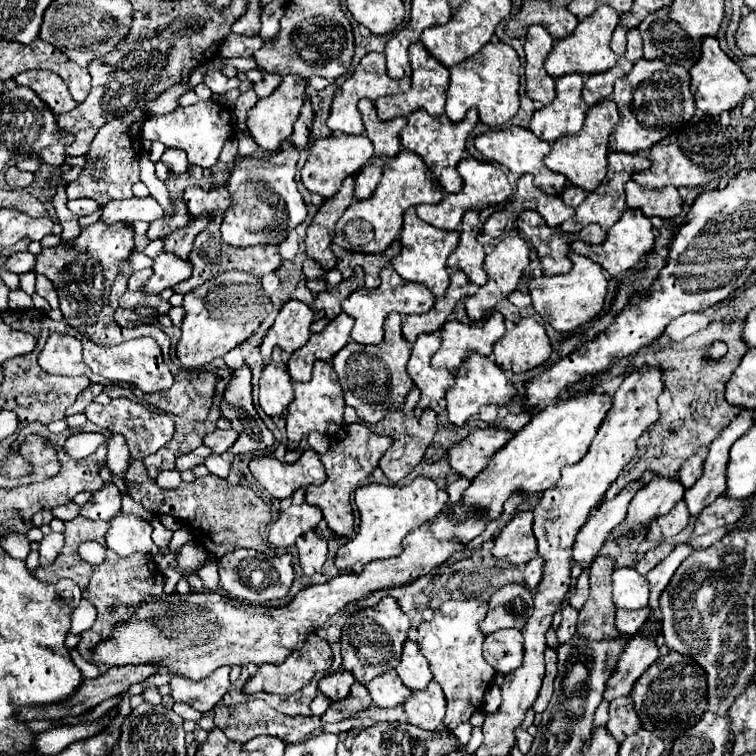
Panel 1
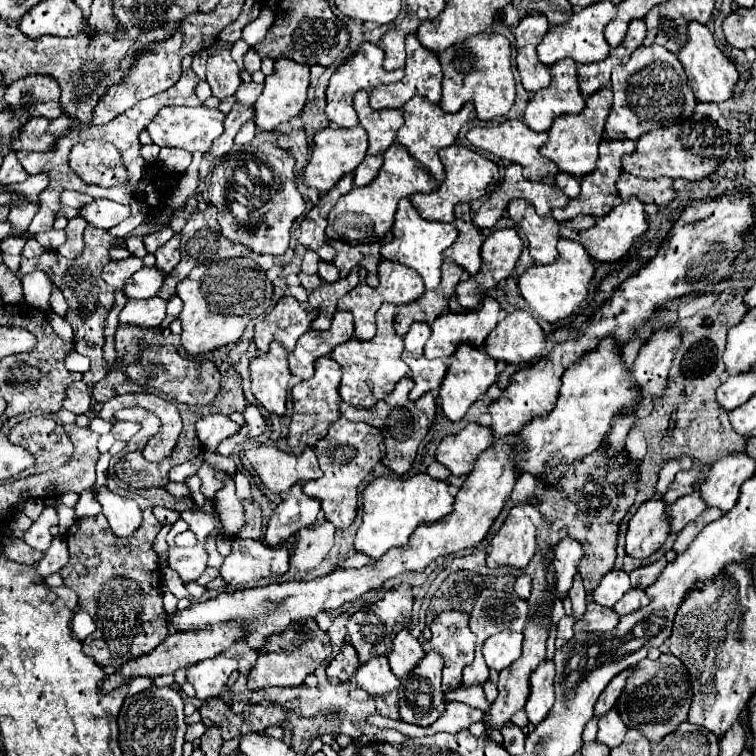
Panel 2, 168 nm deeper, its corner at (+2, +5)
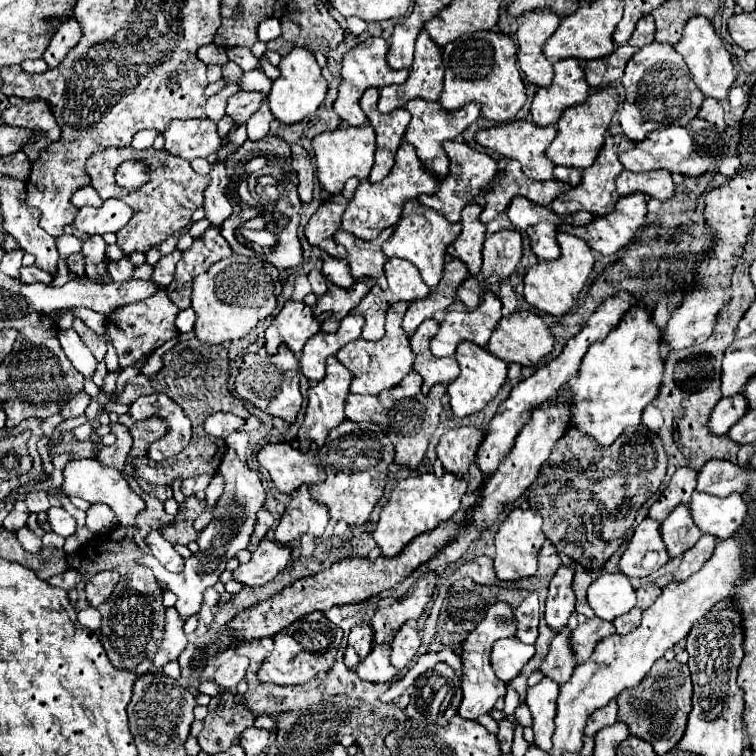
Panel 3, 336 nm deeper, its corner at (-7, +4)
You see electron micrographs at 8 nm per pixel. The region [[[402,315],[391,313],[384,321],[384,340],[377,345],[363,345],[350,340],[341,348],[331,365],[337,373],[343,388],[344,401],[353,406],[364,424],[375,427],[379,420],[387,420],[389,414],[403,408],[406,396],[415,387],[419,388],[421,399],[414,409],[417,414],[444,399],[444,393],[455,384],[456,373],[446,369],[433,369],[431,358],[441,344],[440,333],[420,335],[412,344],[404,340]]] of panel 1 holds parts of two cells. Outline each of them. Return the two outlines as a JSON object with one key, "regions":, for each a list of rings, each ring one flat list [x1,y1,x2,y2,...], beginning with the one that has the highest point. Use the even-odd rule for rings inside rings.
{"regions":[[[391,313,384,321,384,340,377,345,363,345,350,340,341,348,331,365,337,373,339,384,343,388,344,401,353,406,364,424,375,427,379,420,387,420,389,414,403,408,406,396,415,388,406,366,411,357,412,343,404,340,402,315]],[[440,333,420,335,412,345,406,370,419,388,421,399,414,409,417,414,444,399,444,393,455,384,456,373,446,369,433,369,431,358,441,344]]]}

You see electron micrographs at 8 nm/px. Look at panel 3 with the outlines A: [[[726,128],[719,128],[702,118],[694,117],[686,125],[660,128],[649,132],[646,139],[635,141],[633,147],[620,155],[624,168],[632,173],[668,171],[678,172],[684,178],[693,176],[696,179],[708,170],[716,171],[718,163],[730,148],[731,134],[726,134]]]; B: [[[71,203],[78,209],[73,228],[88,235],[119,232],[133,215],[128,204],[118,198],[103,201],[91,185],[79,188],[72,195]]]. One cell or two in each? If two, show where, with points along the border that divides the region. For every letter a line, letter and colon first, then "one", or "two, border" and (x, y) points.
A: one
B: two, border (103, 201), (98, 207), (84, 205), (78, 209)

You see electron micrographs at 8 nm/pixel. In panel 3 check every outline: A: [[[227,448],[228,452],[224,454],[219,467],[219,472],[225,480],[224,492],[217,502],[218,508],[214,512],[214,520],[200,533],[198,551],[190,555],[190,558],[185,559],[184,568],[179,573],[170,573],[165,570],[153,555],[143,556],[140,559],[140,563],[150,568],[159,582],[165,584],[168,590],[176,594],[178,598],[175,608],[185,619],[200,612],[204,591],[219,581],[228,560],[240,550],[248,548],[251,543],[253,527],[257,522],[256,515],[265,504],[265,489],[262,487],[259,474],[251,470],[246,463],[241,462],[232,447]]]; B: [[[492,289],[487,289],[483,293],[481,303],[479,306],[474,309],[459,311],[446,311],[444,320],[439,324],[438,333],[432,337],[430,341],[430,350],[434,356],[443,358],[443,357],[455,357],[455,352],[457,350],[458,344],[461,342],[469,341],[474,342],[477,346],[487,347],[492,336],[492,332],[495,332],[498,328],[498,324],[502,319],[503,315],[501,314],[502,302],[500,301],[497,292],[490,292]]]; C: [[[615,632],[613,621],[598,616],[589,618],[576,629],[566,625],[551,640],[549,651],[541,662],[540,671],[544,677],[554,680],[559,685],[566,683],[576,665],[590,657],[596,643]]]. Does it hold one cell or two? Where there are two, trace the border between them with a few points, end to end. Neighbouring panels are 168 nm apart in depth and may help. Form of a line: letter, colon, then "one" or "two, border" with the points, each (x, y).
A: one
B: one
C: two, border (571, 629), (570, 642), (576, 664)

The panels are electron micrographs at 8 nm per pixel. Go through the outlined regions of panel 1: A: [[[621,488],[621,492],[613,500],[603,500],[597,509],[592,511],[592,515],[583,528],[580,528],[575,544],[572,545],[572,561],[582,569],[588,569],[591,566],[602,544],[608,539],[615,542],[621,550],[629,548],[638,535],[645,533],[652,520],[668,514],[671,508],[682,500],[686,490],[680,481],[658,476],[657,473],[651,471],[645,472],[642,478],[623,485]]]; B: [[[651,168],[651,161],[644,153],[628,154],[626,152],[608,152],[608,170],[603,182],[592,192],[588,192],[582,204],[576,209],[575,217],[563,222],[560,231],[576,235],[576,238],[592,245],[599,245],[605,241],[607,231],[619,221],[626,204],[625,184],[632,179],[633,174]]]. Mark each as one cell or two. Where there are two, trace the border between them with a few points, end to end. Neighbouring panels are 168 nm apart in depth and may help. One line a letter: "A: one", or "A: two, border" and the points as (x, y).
A: two, border (658, 477), (651, 479), (634, 494), (627, 505), (625, 517), (609, 532), (608, 538)
B: two, border (606, 231), (594, 222), (587, 224), (575, 234)

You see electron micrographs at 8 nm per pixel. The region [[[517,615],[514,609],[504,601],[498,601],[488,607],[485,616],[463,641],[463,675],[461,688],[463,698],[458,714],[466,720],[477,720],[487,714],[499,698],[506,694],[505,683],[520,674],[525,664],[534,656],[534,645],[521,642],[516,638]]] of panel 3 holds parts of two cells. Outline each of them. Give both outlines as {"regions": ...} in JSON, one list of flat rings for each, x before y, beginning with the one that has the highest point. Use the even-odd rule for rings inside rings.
{"regions":[[[498,601,488,607,485,616,479,624,468,634,463,641,463,653,461,663,463,664,463,675,461,688,463,698,458,708,458,714,466,720,477,720,478,717,487,714,499,698,506,694,505,682,499,680,491,666,491,652,495,642,501,638,516,636,517,615,514,609,504,601]],[[516,636,501,638,495,642,491,652,491,666,497,678,510,683,534,656,534,647,532,644,521,642]]]}

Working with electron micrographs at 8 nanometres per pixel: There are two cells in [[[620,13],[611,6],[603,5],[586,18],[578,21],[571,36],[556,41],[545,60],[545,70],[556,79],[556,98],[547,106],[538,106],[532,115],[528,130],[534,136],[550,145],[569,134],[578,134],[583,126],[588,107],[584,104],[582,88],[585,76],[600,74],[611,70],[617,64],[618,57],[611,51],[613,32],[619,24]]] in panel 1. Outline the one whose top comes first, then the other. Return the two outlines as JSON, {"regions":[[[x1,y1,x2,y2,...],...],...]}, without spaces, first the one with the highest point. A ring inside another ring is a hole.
{"regions":[[[607,5,598,7,591,15,580,19,571,36,554,43,545,60,545,70,553,79,565,75,590,76,611,70,617,64,618,57,611,51,610,43,619,20,620,13]],[[565,75,556,78,556,98,547,106,538,106,528,130,550,145,569,134,578,134,588,107,584,104,582,88,584,75]]]}

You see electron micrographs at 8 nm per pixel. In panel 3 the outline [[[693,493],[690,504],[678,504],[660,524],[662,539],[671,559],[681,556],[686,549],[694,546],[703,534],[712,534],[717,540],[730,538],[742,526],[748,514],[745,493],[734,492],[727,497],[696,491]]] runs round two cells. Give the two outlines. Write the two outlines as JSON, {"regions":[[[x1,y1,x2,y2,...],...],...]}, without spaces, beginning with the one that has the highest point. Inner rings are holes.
{"regions":[[[696,491,693,493,690,511,694,523,703,534,712,534,717,540,724,540,742,526,748,514,745,493,734,492,727,497]],[[688,503,678,504,661,522,660,528,671,559,681,556,703,535,700,528,694,523]]]}

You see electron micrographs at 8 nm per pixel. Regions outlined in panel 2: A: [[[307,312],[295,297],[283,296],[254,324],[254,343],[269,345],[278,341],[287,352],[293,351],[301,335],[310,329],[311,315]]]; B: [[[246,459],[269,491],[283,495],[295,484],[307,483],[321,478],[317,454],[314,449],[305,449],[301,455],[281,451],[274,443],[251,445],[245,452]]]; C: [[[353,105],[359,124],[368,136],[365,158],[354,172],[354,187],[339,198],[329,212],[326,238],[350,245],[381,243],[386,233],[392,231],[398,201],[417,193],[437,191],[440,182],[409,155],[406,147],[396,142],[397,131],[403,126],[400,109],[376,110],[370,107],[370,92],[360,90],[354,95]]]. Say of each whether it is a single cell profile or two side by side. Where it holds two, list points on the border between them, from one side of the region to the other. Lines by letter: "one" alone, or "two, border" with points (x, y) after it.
A: one
B: one
C: two, border (395, 142), (386, 149), (383, 155), (383, 162), (374, 179), (363, 186), (354, 186)

